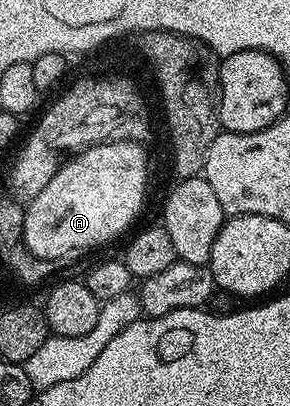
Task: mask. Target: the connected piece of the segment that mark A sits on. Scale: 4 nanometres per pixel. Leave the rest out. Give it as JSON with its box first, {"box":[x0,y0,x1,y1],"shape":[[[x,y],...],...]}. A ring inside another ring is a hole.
{"box":[24,141,148,262],"shape":[[[114,141],[108,144],[90,146],[89,149],[82,149],[75,154],[71,159],[64,162],[61,168],[57,171],[50,183],[46,183],[46,187],[37,193],[27,202],[25,208],[25,223],[24,223],[24,243],[33,255],[38,259],[52,260],[59,262],[60,257],[68,257],[71,253],[76,253],[79,249],[92,249],[95,245],[104,245],[107,241],[115,239],[119,233],[124,233],[132,225],[132,220],[140,213],[140,208],[144,205],[144,192],[148,189],[148,157],[144,154],[145,146],[135,141]]]}

